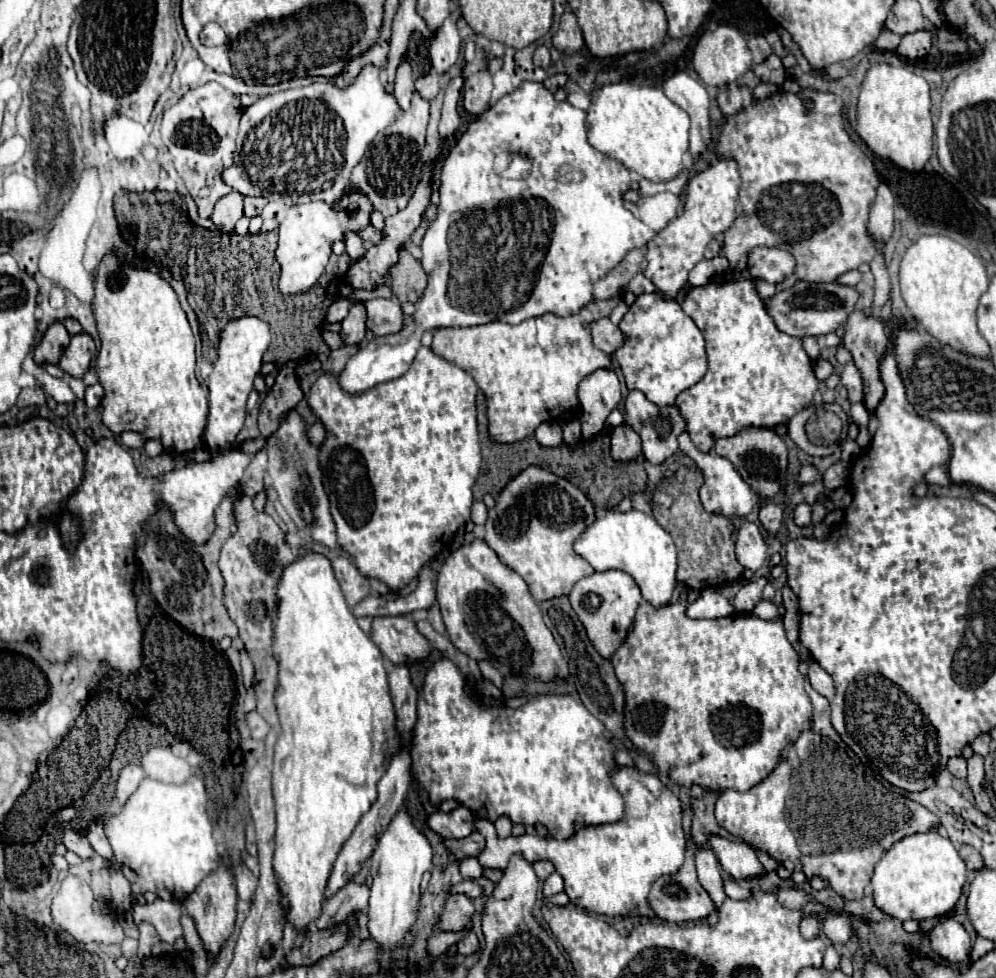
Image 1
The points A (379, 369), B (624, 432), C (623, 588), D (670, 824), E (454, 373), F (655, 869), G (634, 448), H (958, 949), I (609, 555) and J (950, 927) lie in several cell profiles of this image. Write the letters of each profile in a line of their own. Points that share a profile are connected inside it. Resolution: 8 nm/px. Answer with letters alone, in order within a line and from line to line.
A
B G
C
D F
E
H J
I

